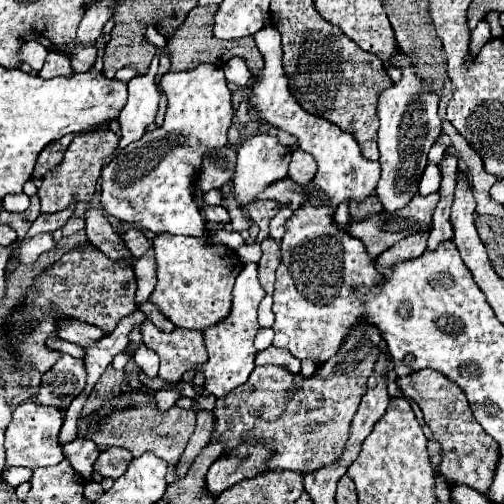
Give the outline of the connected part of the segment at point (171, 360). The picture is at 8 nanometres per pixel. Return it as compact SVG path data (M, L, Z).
M146 321L142 325L142 337L144 337L144 345L148 349L152 349L154 353L158 353L160 359L160 366L158 371L158 377L168 381L170 383L178 383L182 379L182 375L186 372L186 367L191 367L196 373L192 385L197 395L202 395L204 388L204 377L199 370L200 365L206 361L206 347L204 347L204 341L202 341L202 333L200 331L194 331L194 329L180 329L176 327L172 333L162 333L162 331L156 331L154 323Z

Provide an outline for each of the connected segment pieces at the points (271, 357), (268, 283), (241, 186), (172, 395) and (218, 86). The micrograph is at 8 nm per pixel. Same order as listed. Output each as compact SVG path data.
M268 347L266 351L258 353L255 358L255 366L266 365L266 363L282 365L282 367L286 367L290 373L300 373L300 361L298 361L294 355L290 355L290 351L286 351L286 349Z
M268 237L262 243L262 259L258 263L258 279L268 295L272 295L274 291L274 281L276 281L274 273L278 265L280 265L280 245Z
M256 135L242 143L242 147L238 149L236 171L234 171L234 191L236 191L236 201L240 203L240 207L244 207L250 201L256 201L256 195L262 189L266 189L270 183L284 179L288 175L290 153L292 149L284 147L274 135Z
M158 391L156 395L154 395L154 399L156 399L156 407L160 409L160 411L168 411L168 409L172 409L174 405L176 405L176 401L178 399L182 399L182 393L178 393L178 391Z
M238 57L228 61L228 67L198 65L188 71L170 71L162 77L160 87L168 97L166 121L154 131L146 131L140 141L130 143L110 165L102 169L102 207L108 215L120 221L134 223L156 235L188 235L206 237L206 219L192 199L190 187L194 173L200 173L202 155L210 147L224 147L228 143L226 131L232 123L234 107L232 93L226 81L234 85L232 91L244 89L252 73Z

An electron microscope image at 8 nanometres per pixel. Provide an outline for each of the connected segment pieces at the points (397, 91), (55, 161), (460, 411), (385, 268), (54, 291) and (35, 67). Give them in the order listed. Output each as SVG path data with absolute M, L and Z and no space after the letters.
M398 51L390 59L390 65L402 69L402 79L378 93L378 147L382 177L376 185L376 195L380 197L384 211L398 211L406 207L418 191L418 181L428 163L428 151L442 133L442 121L438 117L438 95L424 89L422 79L414 73L412 59Z
M66 135L62 137L62 141L56 141L54 145L48 145L40 157L38 157L38 165L34 169L34 179L42 179L48 171L56 169L60 163L62 163L62 157L64 157L64 151L68 149L68 145L72 143L74 135Z
M420 369L416 373L410 373L398 379L398 387L408 399L412 399L420 407L424 423L434 433L434 439L442 445L444 461L440 465L440 473L448 479L448 483L468 485L480 493L486 493L494 477L494 465L498 463L498 445L474 421L464 391L454 381L446 379L440 371L434 369Z
M416 233L416 235L410 235L398 243L394 243L390 249L386 249L378 261L376 261L376 267L388 277L392 273L392 265L396 265L398 261L404 261L404 259L412 259L412 257L420 257L420 253L426 249L426 239L428 239L428 233Z
M92 243L76 245L64 253L54 267L36 277L36 291L26 297L28 305L10 317L10 329L14 329L20 343L20 357L30 361L38 373L46 373L60 357L60 351L50 351L46 347L46 337L56 335L58 331L54 329L54 313L68 313L70 317L78 317L80 321L100 327L104 333L112 333L122 317L128 317L138 309L134 295L136 277L128 261L112 261Z
M26 43L20 49L20 57L24 63L28 63L32 67L32 71L40 71L44 67L44 59L46 59L46 49L40 43Z

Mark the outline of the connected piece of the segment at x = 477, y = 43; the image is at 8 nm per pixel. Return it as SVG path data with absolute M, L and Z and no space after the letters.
M480 21L478 27L472 31L470 53L476 55L476 53L482 49L482 45L484 45L486 41L490 41L490 25L488 25L488 21Z

